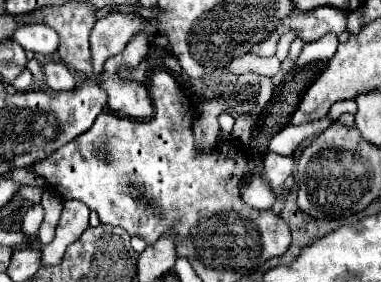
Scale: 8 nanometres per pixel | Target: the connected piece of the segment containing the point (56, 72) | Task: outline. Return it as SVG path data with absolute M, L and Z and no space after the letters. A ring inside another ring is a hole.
M47 63L45 65L45 79L49 89L53 91L69 91L75 89L75 77L63 63Z

